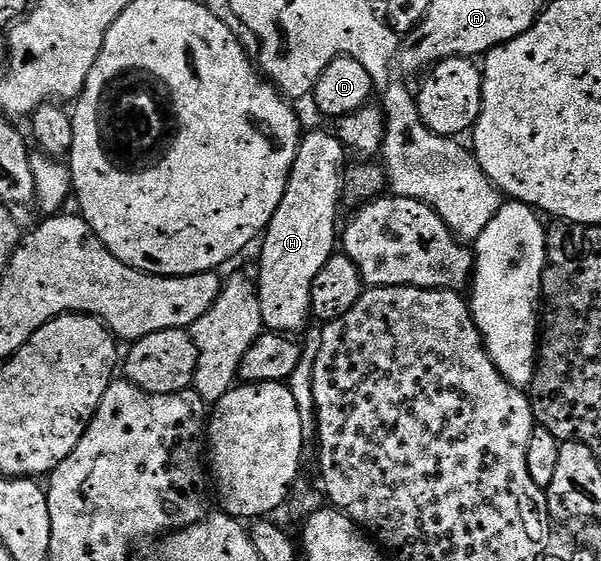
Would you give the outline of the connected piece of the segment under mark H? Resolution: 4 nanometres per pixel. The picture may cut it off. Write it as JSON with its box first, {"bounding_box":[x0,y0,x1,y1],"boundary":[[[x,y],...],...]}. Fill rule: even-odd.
{"bounding_box":[255,129,347,335],"boundary":[[[317,129],[300,138],[287,191],[283,191],[283,200],[259,241],[261,270],[255,273],[255,280],[266,330],[297,335],[311,321],[313,280],[339,245],[337,208],[341,205],[341,193],[343,197],[345,155],[347,149],[333,131],[324,133]]]}

